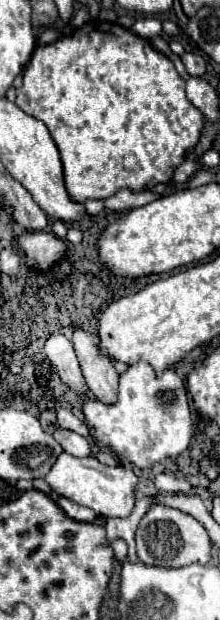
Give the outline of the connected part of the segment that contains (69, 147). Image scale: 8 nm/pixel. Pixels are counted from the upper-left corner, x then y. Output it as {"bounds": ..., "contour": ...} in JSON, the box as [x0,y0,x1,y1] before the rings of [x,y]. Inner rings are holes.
{"bounds":[16,19,204,203],"contour":[[[100,19],[88,21],[84,27],[76,29],[72,35],[60,37],[58,41],[54,41],[50,45],[40,45],[40,47],[34,49],[30,63],[24,69],[24,85],[18,89],[16,105],[24,113],[40,119],[48,127],[54,143],[58,145],[58,151],[60,151],[60,157],[62,157],[62,163],[64,163],[64,179],[66,179],[68,195],[70,195],[72,201],[78,201],[78,203],[84,203],[86,199],[108,199],[110,195],[114,195],[118,189],[124,189],[124,187],[128,187],[132,191],[144,191],[144,185],[148,185],[148,183],[158,185],[158,183],[170,181],[172,171],[182,163],[184,151],[188,151],[190,147],[194,147],[198,143],[200,129],[202,129],[202,123],[204,123],[202,113],[198,113],[198,109],[186,99],[184,79],[178,75],[174,63],[166,55],[158,53],[150,45],[150,41],[134,35],[130,29],[126,29],[118,23],[100,21]]]}

